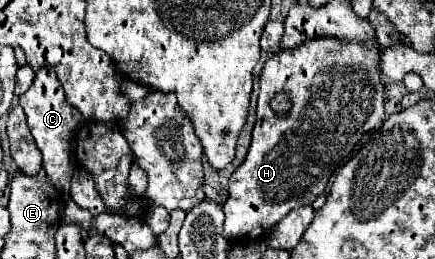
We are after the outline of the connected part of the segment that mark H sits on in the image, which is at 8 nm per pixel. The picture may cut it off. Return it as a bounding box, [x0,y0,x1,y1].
[223,38,385,240]

